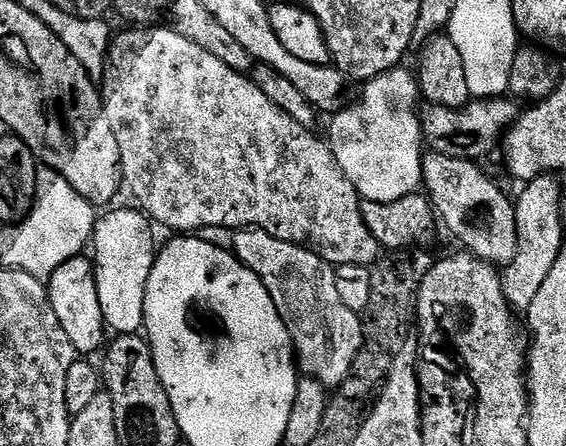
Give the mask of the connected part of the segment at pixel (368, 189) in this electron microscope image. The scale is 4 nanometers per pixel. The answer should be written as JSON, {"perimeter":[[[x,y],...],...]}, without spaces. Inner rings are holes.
{"perimeter":[[[395,67],[365,82],[363,89],[353,104],[329,118],[328,144],[362,201],[392,203],[423,184],[424,138],[418,78],[406,67]]]}

